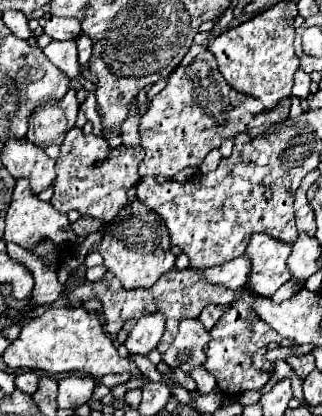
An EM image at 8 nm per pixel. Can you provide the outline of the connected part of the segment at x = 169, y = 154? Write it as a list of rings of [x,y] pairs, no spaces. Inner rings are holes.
[[[192,44],[182,64],[170,74],[166,88],[152,98],[148,112],[140,118],[140,138],[146,156],[138,168],[138,174],[142,178],[172,178],[186,166],[200,166],[204,156],[218,148],[224,138],[234,138],[240,132],[260,136],[270,124],[286,120],[288,106],[290,100],[284,98],[282,106],[264,110],[258,100],[234,92],[216,68],[214,54],[206,46]]]

